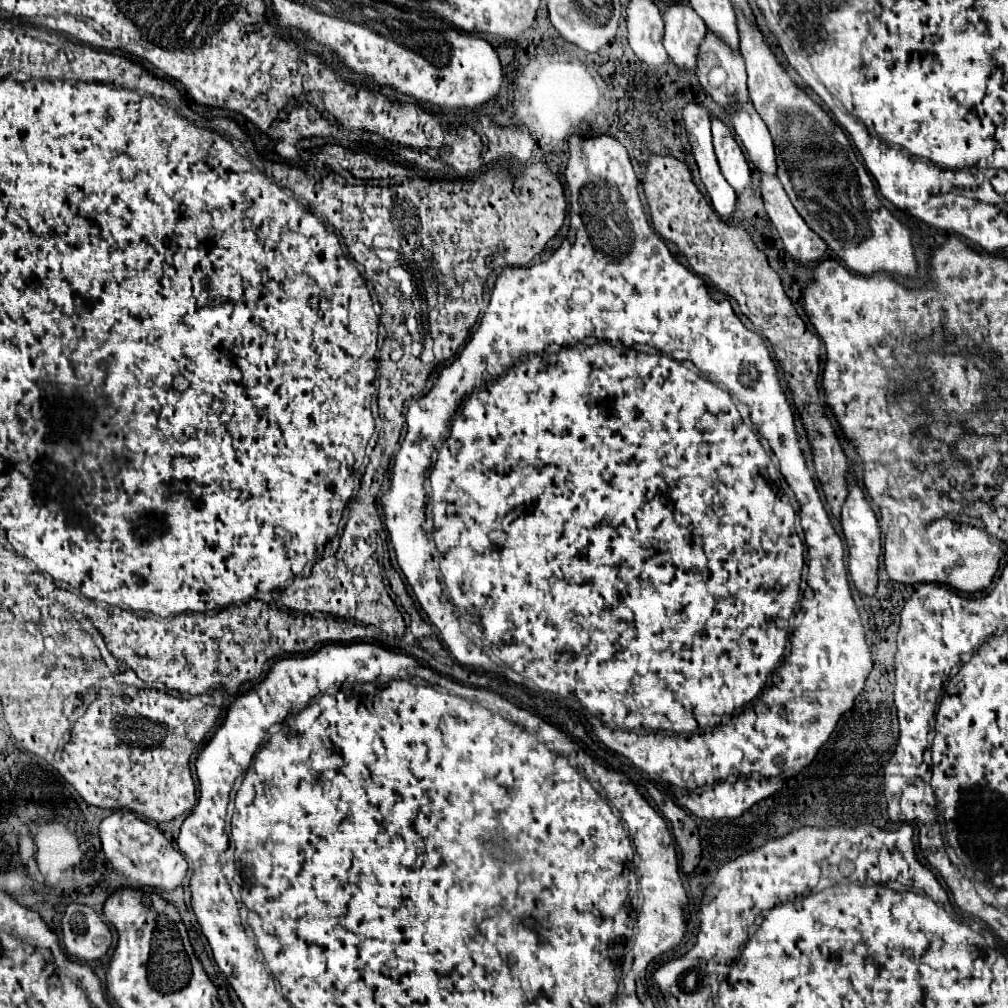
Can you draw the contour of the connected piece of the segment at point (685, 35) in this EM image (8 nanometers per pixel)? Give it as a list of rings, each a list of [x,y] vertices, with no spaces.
[[[670,4],[664,14],[664,48],[680,68],[696,70],[698,46],[706,36],[704,20],[686,4]]]

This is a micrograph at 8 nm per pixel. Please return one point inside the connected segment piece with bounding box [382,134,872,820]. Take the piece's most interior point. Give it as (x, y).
(608, 527)

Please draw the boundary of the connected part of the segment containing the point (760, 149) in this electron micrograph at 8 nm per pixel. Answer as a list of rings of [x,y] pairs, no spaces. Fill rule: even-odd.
[[[752,102],[746,104],[732,104],[726,108],[728,118],[746,146],[746,152],[752,160],[752,164],[766,172],[766,174],[776,174],[776,154],[774,154],[774,144],[770,138],[770,132],[758,112],[754,110]]]

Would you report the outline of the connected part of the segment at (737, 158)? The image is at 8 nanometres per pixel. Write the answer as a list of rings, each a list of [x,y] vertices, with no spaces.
[[[712,116],[712,138],[714,138],[714,150],[724,178],[736,192],[742,192],[750,184],[748,162],[730,128],[716,116]]]

